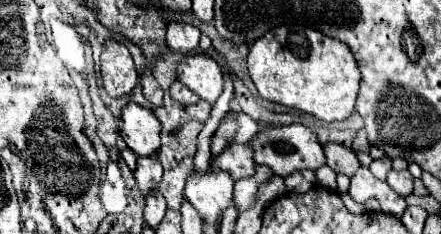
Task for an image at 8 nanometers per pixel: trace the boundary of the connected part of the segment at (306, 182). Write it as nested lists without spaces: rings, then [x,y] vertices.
[[[302,170],[302,172],[292,172],[290,176],[284,178],[286,180],[286,188],[288,190],[296,190],[296,192],[304,192],[308,188],[314,186],[316,176],[312,170]]]

